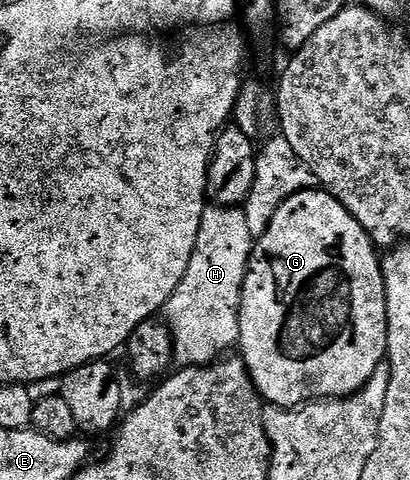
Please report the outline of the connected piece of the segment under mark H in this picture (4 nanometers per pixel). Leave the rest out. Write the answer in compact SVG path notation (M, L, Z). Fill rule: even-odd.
M210 204L199 223L199 237L195 239L195 251L191 251L191 263L175 287L171 299L163 310L163 320L173 336L173 356L181 367L212 365L214 361L224 358L229 348L239 342L239 307L243 279L249 270L249 257L253 254L255 238L247 227L247 215L244 208L228 209L222 205Z

